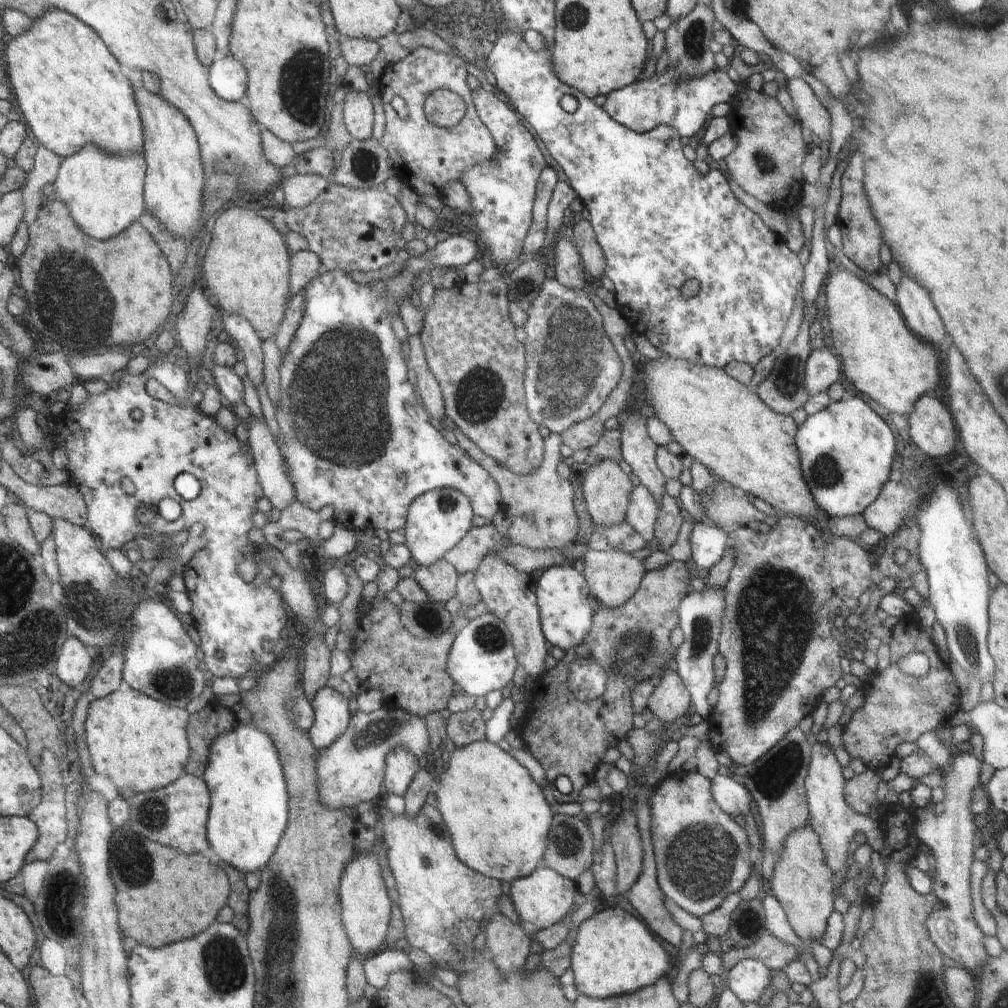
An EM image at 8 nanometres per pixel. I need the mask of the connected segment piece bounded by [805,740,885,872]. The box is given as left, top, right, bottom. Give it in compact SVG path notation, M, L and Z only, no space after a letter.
M812 741L811 759L805 778L807 792L807 805L809 806L809 820L823 849L827 855L827 865L834 872L842 872L846 866L846 856L850 851L852 836L860 830L867 839L868 845L881 853L884 848L885 836L880 821L873 821L867 815L857 813L847 802L844 802L844 776L840 770L840 764L832 752L832 745L828 743Z

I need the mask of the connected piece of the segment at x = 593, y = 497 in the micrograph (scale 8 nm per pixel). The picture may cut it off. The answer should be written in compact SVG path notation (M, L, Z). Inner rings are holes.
M603 460L592 468L579 467L584 475L583 495L588 512L591 516L595 531L603 532L603 529L614 524L626 521L627 510L631 504L632 482L626 472L613 460Z

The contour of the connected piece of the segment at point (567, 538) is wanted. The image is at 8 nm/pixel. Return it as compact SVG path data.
M458 427L453 430L458 440L457 445L463 448L470 457L483 466L499 485L502 491L502 508L504 513L516 518L510 527L509 540L513 545L522 545L529 549L552 549L560 551L566 544L570 544L578 532L578 518L572 504L572 486L569 480L562 480L556 474L556 466L562 462L560 446L562 437L558 433L546 433L546 457L543 464L531 475L519 475L510 468L497 463L490 455L486 454L476 443L467 437Z

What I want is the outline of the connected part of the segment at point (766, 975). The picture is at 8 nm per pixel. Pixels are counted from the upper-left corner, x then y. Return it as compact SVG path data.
M741 959L729 970L727 985L743 1002L754 1002L766 986L770 986L772 968L762 961L755 959Z

